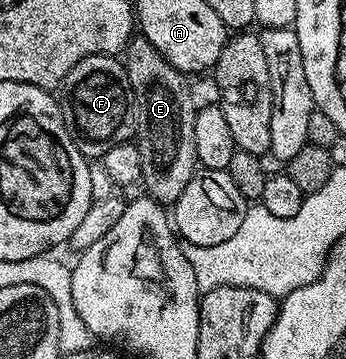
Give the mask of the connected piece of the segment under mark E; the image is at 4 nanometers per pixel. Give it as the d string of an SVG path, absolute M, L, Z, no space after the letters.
M143 37L129 41L122 62L136 102L134 142L142 156L142 187L161 205L174 205L182 197L182 189L190 185L190 177L198 170L194 153L194 117L198 103L192 100L185 72L174 69L154 45Z

